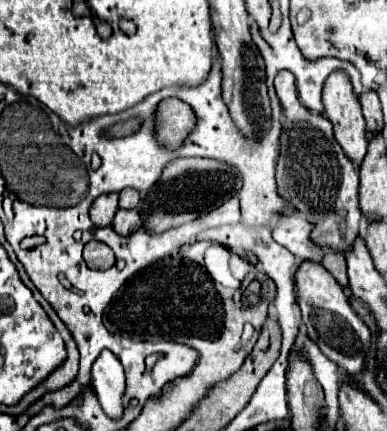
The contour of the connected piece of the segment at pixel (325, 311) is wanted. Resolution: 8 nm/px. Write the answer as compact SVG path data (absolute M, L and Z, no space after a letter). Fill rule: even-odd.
M302 261L294 271L294 281L296 281L298 305L302 311L302 321L308 329L308 337L312 341L316 339L324 355L332 359L340 369L344 369L350 375L360 373L364 365L364 355L370 347L370 329L350 307L342 287L320 263L314 261Z

